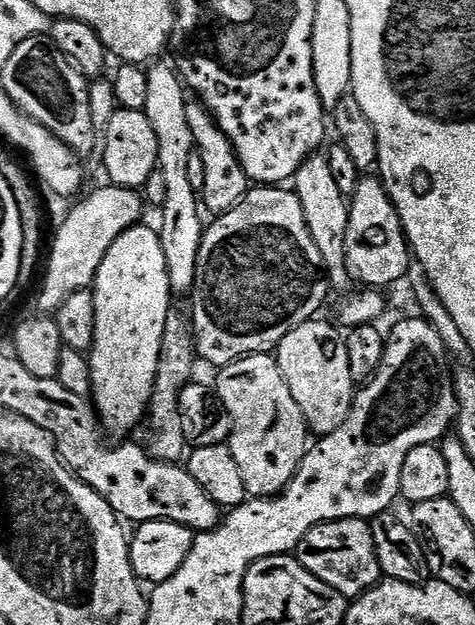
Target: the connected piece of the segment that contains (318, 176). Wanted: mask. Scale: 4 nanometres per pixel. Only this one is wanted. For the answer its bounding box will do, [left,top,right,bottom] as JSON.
[292,157,352,291]

